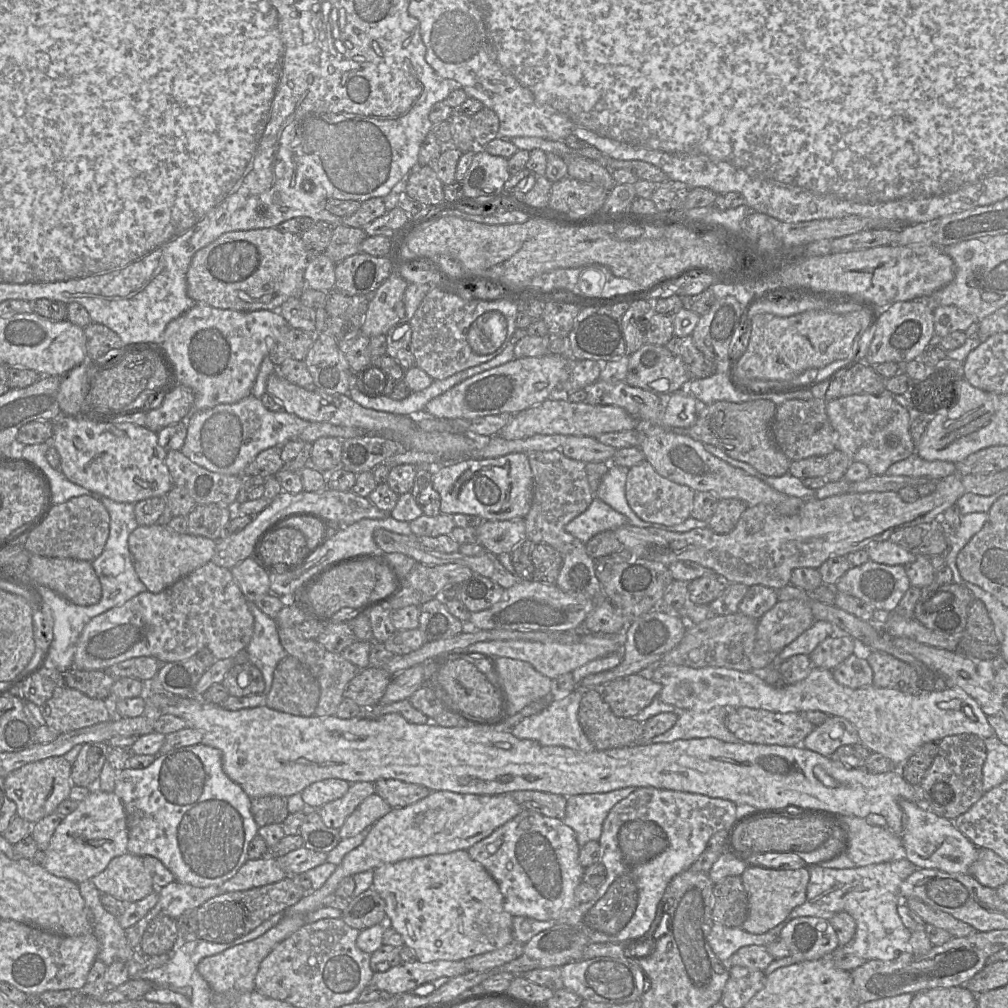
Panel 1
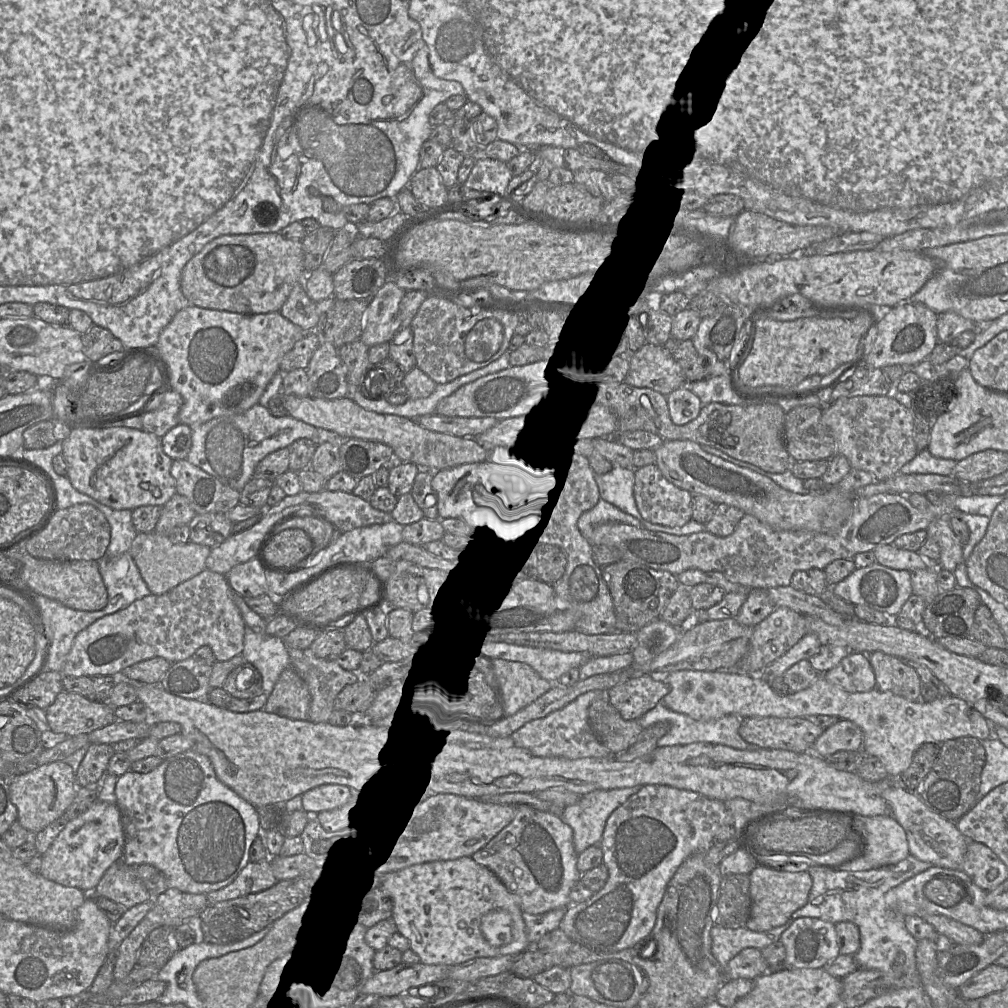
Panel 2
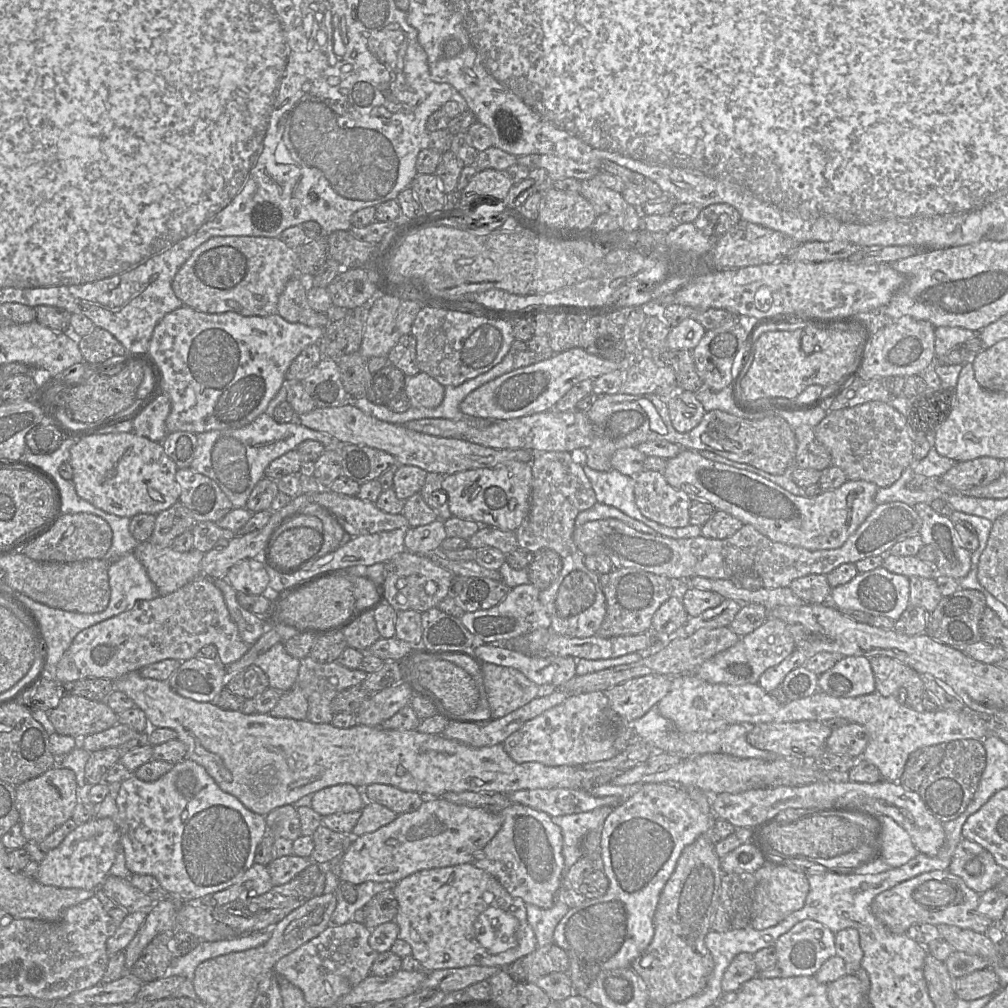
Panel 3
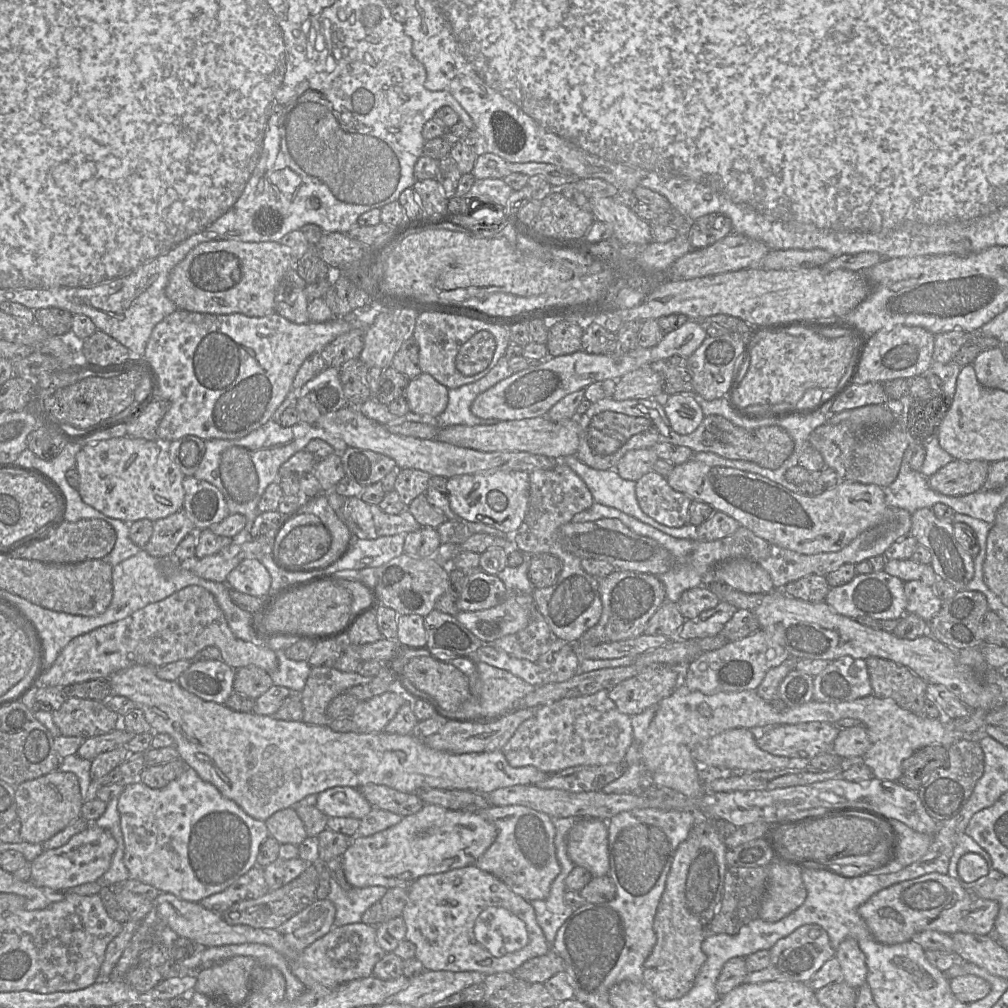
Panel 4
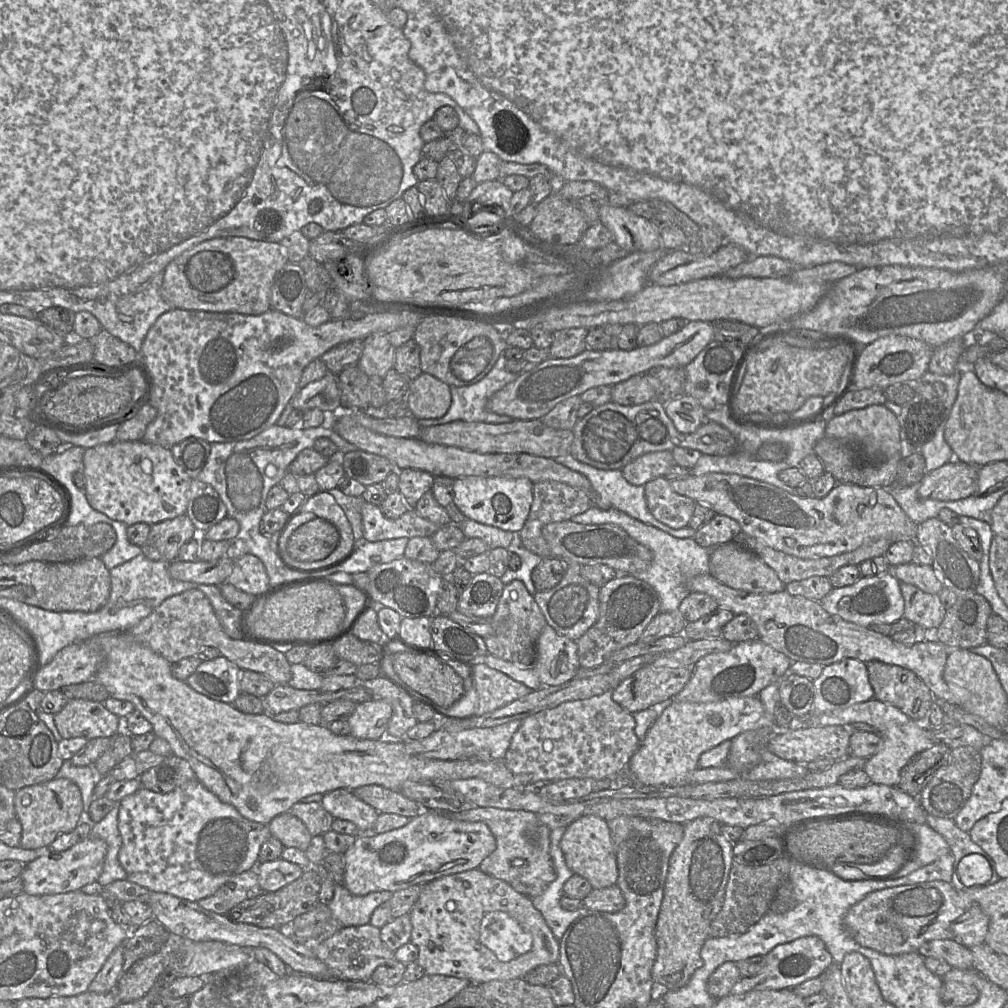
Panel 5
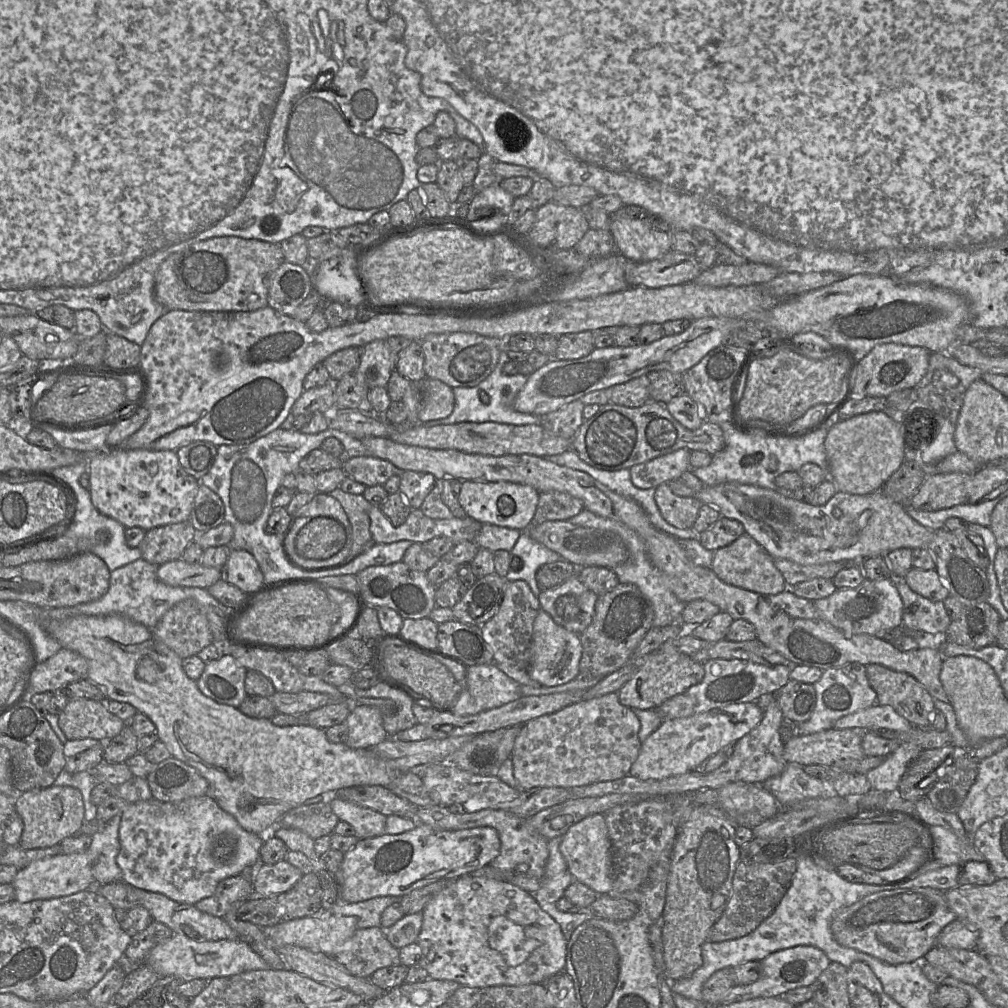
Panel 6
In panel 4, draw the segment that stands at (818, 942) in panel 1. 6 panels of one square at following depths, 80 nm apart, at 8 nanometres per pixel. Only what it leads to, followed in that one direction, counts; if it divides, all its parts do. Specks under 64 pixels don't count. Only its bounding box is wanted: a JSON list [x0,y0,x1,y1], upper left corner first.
[744,924,836,984]

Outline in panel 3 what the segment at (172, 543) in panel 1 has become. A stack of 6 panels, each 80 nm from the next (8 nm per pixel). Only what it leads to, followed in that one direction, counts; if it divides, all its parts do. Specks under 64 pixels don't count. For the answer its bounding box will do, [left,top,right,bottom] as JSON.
[133,541,204,596]

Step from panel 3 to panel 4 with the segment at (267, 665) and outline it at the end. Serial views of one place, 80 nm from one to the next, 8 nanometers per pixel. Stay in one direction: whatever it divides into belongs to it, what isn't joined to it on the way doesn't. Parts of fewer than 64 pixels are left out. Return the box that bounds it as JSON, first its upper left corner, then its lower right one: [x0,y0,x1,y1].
[268,650,311,692]

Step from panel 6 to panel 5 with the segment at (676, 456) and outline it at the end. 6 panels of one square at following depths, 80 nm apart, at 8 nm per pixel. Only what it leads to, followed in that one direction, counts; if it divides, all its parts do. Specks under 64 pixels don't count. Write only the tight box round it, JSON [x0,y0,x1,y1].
[622,451,675,486]

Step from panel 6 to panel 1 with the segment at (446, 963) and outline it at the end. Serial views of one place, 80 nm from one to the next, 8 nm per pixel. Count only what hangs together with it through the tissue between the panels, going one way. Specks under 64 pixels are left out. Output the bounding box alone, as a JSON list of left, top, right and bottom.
[372,850,514,963]

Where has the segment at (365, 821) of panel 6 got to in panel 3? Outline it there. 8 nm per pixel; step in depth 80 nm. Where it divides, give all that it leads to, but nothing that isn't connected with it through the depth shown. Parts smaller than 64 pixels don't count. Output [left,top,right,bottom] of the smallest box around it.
[310,784,365,817]

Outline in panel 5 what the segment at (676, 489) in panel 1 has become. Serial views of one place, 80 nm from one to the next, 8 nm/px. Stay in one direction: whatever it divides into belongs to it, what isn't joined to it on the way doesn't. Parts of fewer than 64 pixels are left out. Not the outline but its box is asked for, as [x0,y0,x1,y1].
[644,477,696,528]

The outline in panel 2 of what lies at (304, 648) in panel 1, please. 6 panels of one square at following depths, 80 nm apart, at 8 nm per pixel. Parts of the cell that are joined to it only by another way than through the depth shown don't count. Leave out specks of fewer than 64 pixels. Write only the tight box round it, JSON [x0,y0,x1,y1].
[289,648,363,723]

